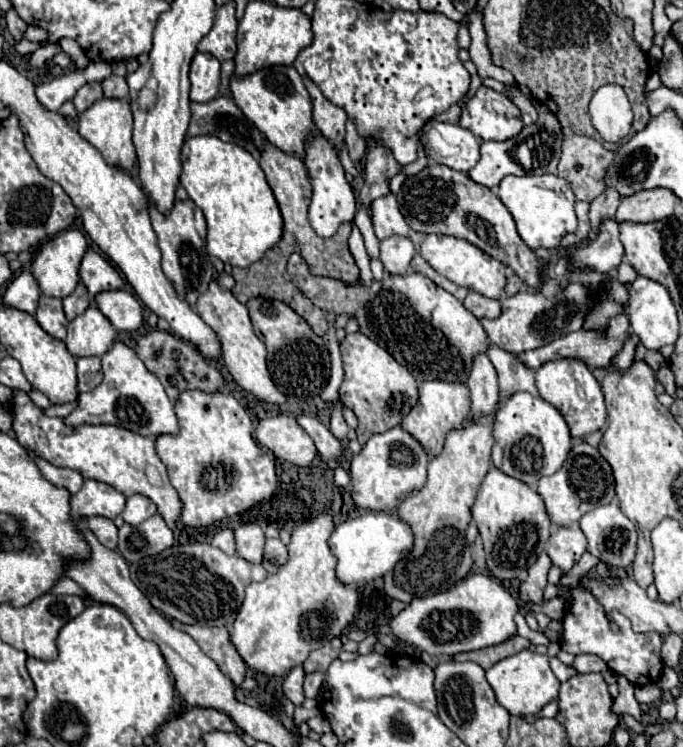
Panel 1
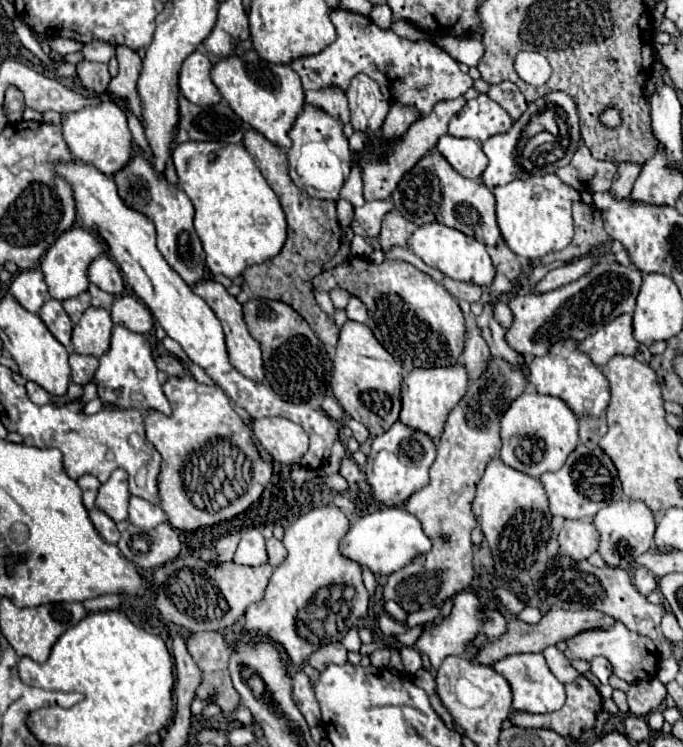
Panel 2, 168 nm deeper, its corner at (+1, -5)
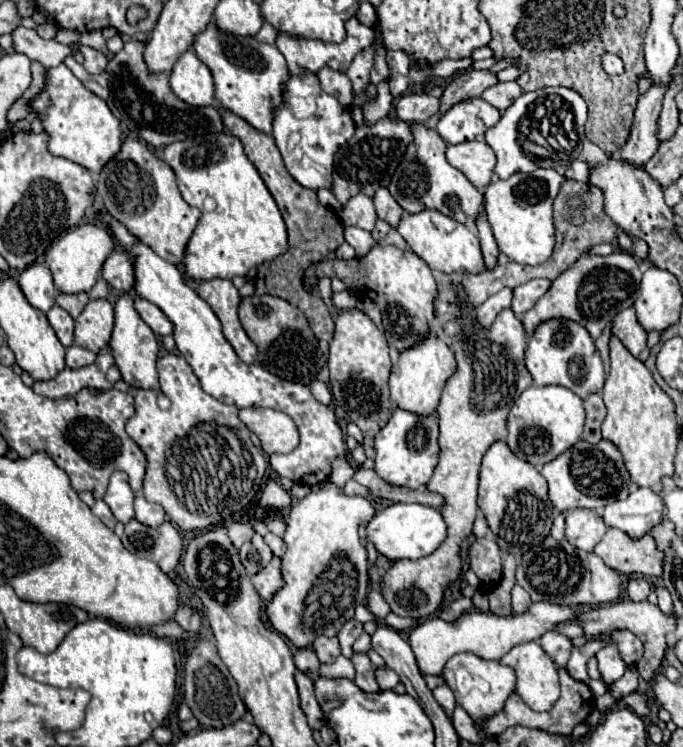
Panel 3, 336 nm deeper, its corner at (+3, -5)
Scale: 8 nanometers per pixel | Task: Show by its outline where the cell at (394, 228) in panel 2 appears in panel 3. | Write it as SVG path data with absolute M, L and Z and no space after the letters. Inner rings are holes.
M380 188L374 194L374 204L376 204L378 218L388 222L392 228L398 228L398 224L400 224L400 220L404 216L404 210L398 206L398 202L390 196L390 192L386 188Z

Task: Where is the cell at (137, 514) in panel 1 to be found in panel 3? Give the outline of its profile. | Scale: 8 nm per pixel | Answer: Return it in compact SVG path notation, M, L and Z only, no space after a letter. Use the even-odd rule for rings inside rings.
M136 496L134 512L136 512L136 520L146 524L146 526L150 526L150 528L156 528L156 526L160 526L166 520L164 508L160 504L148 502L144 496Z

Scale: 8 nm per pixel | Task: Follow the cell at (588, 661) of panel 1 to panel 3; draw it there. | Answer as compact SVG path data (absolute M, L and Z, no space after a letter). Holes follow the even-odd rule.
M606 644L598 654L596 654L596 660L598 660L598 670L600 670L600 676L606 684L622 678L622 674L626 672L626 664L624 660L620 658L618 650L614 644Z

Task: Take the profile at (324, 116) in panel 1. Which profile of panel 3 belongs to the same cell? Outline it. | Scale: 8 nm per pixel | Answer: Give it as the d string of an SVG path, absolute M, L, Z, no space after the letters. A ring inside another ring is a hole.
M322 68L318 72L318 80L322 84L322 90L334 96L340 104L346 104L346 106L352 104L352 84L346 74L336 72L332 68Z

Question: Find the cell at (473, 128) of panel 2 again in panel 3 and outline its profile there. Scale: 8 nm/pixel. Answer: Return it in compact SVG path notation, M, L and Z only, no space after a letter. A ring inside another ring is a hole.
M472 98L454 104L446 114L442 114L436 122L436 132L448 144L460 144L484 136L484 132L498 124L500 118L500 110L496 110L492 104L482 98Z

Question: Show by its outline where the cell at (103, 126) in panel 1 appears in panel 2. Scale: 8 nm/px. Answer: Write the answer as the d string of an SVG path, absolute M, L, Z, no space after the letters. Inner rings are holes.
M100 102L98 106L84 106L76 112L62 114L62 134L76 160L96 166L106 176L112 176L130 160L132 136L126 124L126 114L114 102Z

